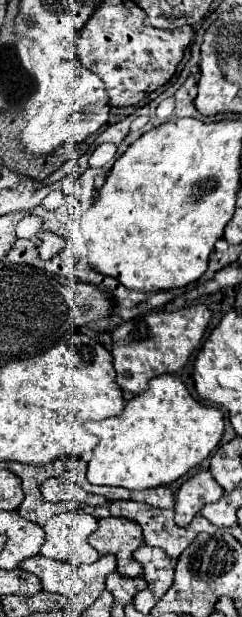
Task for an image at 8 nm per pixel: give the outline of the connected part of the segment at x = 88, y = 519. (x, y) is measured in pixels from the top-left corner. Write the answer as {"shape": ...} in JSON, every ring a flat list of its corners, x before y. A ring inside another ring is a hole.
{"shape":[[82,509,60,513,46,521,46,541,40,555,72,565,94,563,100,553,88,545,88,535,96,529,96,519]]}

